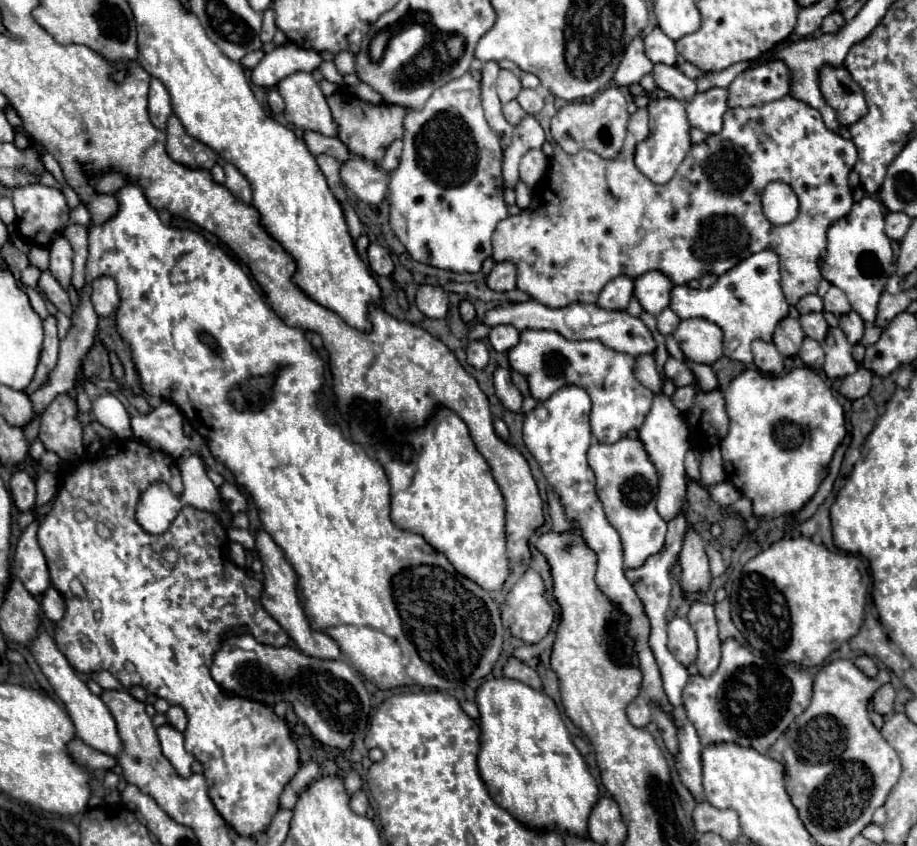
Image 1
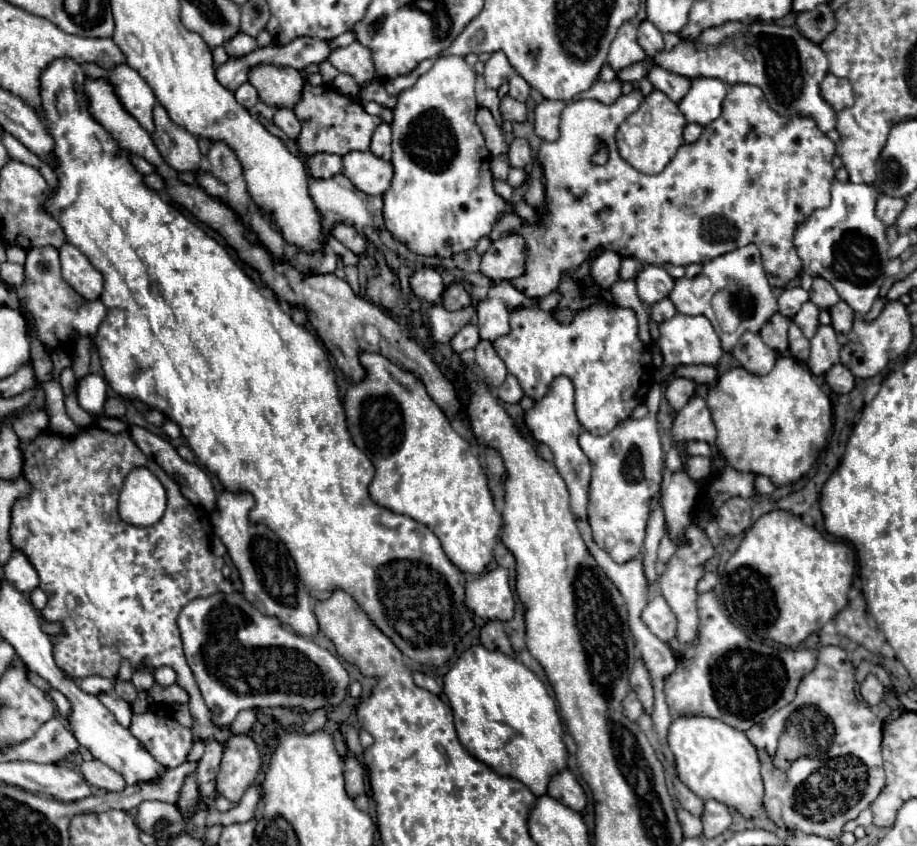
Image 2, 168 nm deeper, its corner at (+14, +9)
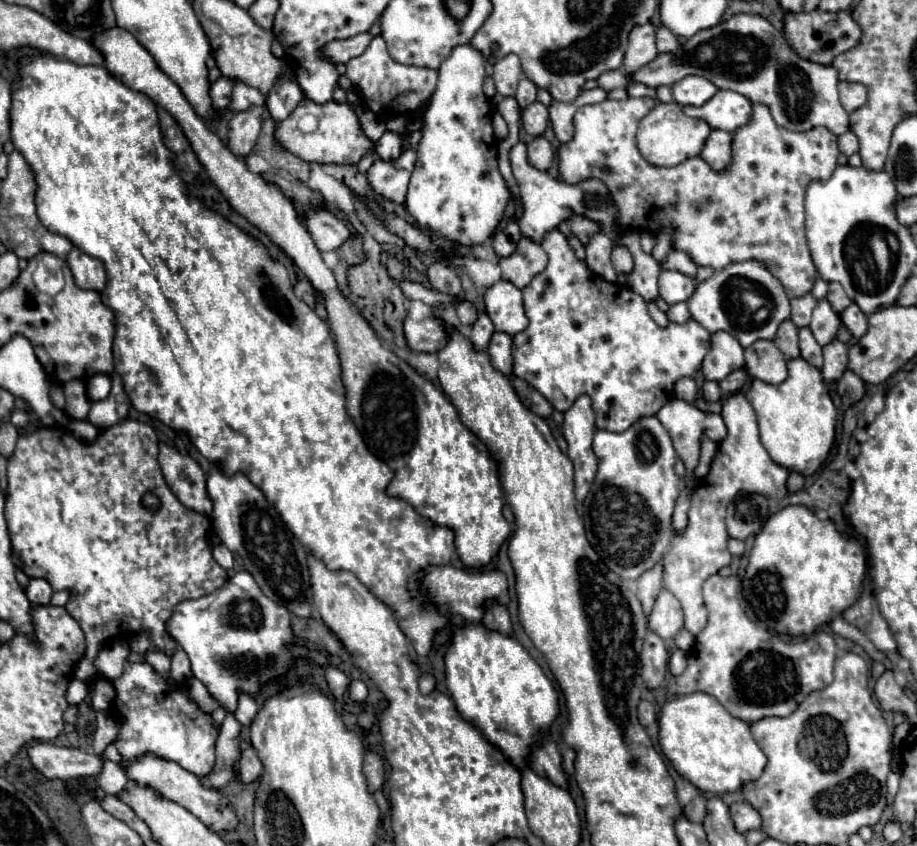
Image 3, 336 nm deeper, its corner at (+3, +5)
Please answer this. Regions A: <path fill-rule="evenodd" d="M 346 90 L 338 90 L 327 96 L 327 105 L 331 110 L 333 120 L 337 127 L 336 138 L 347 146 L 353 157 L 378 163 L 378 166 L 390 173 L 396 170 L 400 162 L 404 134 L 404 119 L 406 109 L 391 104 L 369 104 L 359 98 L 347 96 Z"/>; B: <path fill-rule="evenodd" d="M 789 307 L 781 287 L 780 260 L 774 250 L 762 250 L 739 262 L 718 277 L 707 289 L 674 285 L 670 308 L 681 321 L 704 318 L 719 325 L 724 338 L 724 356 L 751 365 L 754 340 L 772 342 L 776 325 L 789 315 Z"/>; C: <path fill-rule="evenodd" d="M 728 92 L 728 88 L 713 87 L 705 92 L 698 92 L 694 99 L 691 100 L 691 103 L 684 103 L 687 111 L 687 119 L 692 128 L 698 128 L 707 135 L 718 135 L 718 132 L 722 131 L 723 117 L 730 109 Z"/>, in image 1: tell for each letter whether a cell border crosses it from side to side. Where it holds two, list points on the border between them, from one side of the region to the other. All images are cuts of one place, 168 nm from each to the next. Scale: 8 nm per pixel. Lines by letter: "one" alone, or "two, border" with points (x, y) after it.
A: two, border (401, 139), (395, 139), (386, 148), (384, 155), (378, 163)
B: one
C: one

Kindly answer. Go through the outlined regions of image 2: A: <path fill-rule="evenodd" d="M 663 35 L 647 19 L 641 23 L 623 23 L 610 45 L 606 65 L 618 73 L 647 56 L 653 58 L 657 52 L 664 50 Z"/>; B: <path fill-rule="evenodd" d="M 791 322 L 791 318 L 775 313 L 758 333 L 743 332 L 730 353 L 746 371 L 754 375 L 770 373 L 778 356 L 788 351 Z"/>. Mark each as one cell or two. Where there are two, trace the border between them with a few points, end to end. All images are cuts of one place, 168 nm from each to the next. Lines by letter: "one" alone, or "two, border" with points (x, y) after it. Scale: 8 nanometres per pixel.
A: two, border (637, 23), (637, 42), (647, 55)
B: two, border (758, 333), (760, 338), (779, 354)

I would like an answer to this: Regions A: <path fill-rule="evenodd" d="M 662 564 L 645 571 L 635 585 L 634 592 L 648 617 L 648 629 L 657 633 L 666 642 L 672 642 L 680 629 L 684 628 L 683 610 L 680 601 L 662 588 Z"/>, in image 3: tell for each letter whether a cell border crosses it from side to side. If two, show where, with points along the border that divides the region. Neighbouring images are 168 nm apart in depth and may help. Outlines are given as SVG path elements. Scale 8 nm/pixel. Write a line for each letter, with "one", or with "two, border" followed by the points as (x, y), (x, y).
A: two, border (663, 588), (653, 600), (648, 616)

